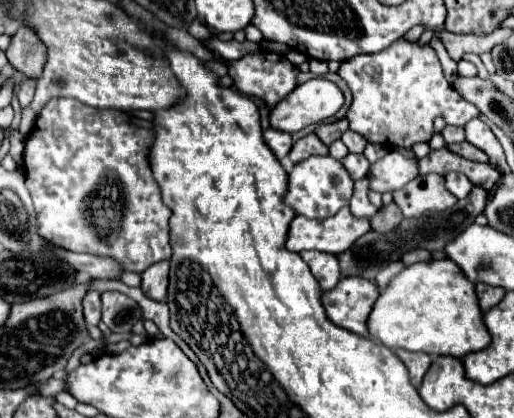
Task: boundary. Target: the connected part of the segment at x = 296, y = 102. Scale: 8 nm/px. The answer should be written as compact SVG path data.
M314 77L306 83L300 83L284 101L280 101L272 113L270 113L270 125L278 131L284 131L284 133L294 133L294 131L300 131L308 125L314 125L314 123L322 123L326 119L330 119L332 115L338 113L338 109L344 105L344 95L340 91L340 87L334 83L334 81L328 81L324 77Z

